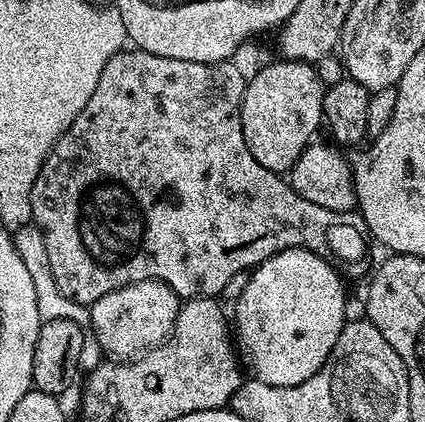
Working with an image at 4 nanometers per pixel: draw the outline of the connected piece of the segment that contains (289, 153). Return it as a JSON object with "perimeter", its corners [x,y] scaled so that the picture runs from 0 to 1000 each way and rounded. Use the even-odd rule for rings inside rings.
{"perimeter":[[[656,137],[656,149],[616,159],[586,180],[569,232],[569,313],[584,353],[612,391],[633,405],[680,410],[706,363],[727,348],[760,299],[758,261],[767,206],[748,180],[748,159],[706,142]]]}

